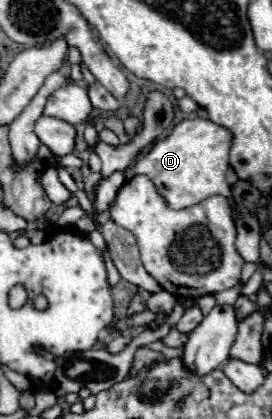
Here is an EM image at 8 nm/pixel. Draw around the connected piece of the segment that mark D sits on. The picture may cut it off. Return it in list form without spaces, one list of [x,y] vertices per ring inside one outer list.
[[[182,120],[166,138],[156,140],[150,152],[142,156],[128,172],[148,176],[166,204],[174,210],[194,206],[216,194],[230,198],[230,186],[226,182],[230,140],[230,132],[210,120]]]

